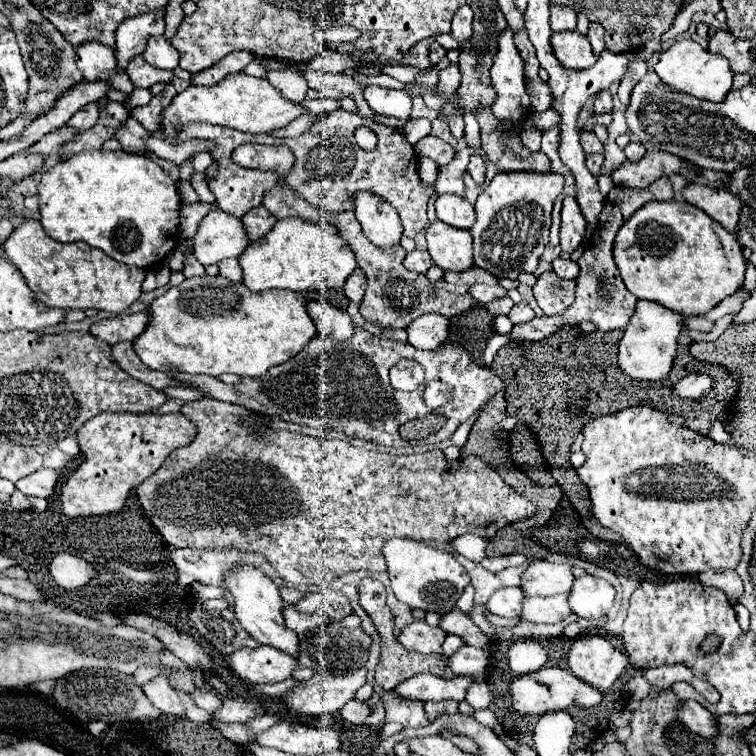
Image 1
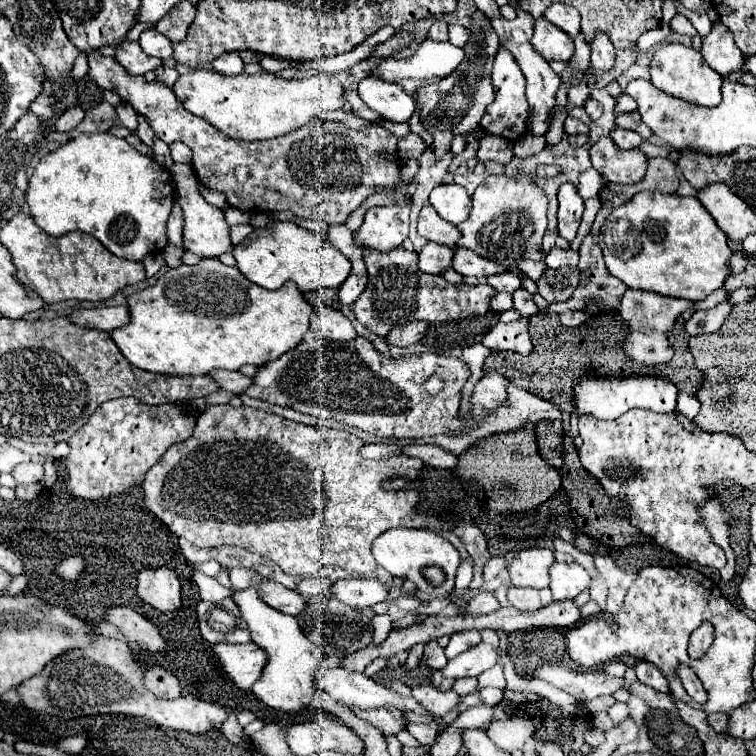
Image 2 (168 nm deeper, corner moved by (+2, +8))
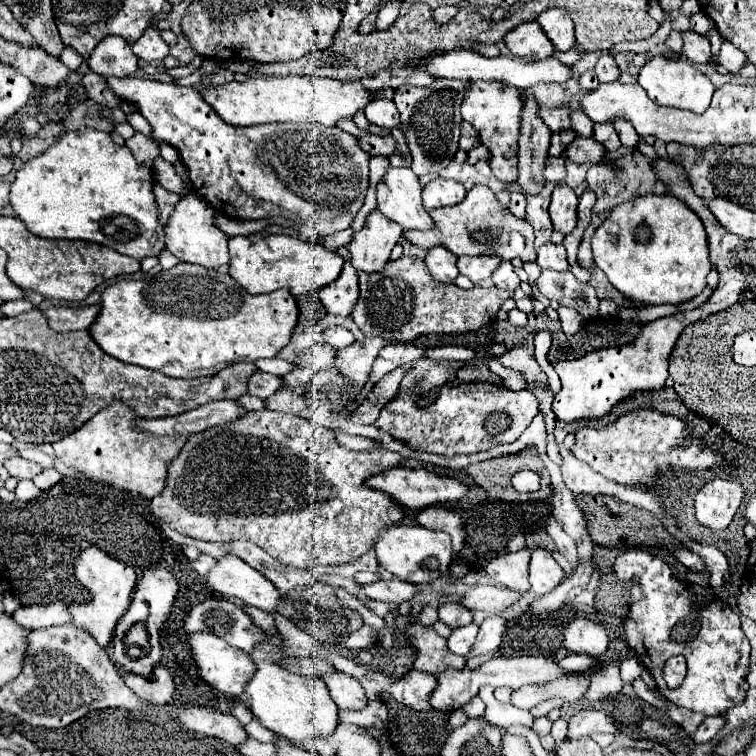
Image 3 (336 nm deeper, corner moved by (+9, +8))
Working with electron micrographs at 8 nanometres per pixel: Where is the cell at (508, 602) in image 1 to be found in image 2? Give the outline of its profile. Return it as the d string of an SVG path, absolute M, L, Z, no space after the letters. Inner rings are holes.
M480 591L478 595L474 595L468 603L468 609L462 609L462 615L490 615L494 611L498 611L502 605L496 599L494 593L490 591Z

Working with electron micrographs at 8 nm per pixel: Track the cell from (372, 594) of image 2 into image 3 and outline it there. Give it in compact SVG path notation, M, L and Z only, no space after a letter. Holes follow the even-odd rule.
M391 579L391 581L375 581L363 585L363 593L369 599L383 601L383 603L397 603L401 605L403 601L411 601L417 593L419 587L401 579Z

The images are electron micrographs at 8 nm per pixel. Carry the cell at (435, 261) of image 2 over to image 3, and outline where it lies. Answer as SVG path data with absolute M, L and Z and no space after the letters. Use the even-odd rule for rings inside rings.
M433 247L425 257L425 265L429 267L431 275L441 283L453 283L457 279L459 269L455 263L457 257L451 255L451 251L447 251L445 247Z

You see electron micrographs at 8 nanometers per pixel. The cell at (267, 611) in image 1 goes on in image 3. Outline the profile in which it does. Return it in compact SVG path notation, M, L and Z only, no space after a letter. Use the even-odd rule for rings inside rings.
M267 635L265 641L253 651L253 661L257 663L255 677L245 687L245 697L249 701L251 713L261 721L263 727L271 729L275 735L285 737L295 743L315 741L319 737L333 735L337 721L337 705L331 699L327 685L320 678L301 677L283 667L277 667L275 661L285 657L283 651L283 637L281 635Z

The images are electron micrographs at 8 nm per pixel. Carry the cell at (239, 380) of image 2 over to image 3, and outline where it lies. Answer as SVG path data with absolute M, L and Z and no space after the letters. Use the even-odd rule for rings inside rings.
M255 371L255 377L249 379L247 387L249 387L249 395L267 399L267 397L275 395L283 385L285 385L283 377L275 377L275 375L269 375L263 371Z

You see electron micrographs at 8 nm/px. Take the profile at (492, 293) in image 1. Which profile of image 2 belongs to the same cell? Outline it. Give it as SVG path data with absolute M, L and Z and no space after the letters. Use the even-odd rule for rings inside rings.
M504 271L500 275L490 275L490 277L486 277L486 283L490 287L494 287L496 291L508 291L508 293L514 293L520 287L520 279L516 275L512 275L510 271Z

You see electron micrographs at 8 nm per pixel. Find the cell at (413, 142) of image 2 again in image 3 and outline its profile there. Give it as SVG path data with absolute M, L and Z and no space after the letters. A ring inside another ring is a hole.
M363 135L359 137L359 147L367 151L369 155L383 155L389 157L395 153L395 139L391 135L381 137L381 135Z

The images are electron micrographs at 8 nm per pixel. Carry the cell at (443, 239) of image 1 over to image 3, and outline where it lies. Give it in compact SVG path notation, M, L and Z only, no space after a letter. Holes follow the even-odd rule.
M387 167L383 179L377 183L377 209L399 223L403 229L431 229L433 221L427 215L423 203L421 203L421 185L417 181L417 175L409 167Z

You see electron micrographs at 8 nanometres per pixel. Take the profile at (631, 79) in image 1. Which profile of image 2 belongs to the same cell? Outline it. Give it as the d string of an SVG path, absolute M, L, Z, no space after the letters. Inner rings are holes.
M622 93L622 95L618 97L618 101L616 101L614 113L616 113L616 115L620 115L620 113L632 113L634 109L636 109L636 101L634 101L630 95Z

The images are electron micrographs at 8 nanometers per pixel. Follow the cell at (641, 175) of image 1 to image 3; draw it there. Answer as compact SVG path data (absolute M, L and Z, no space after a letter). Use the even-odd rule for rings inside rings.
M575 137L567 149L565 149L565 157L573 163L601 163L603 157L603 147L599 147L599 143L595 143L595 139L579 139Z

